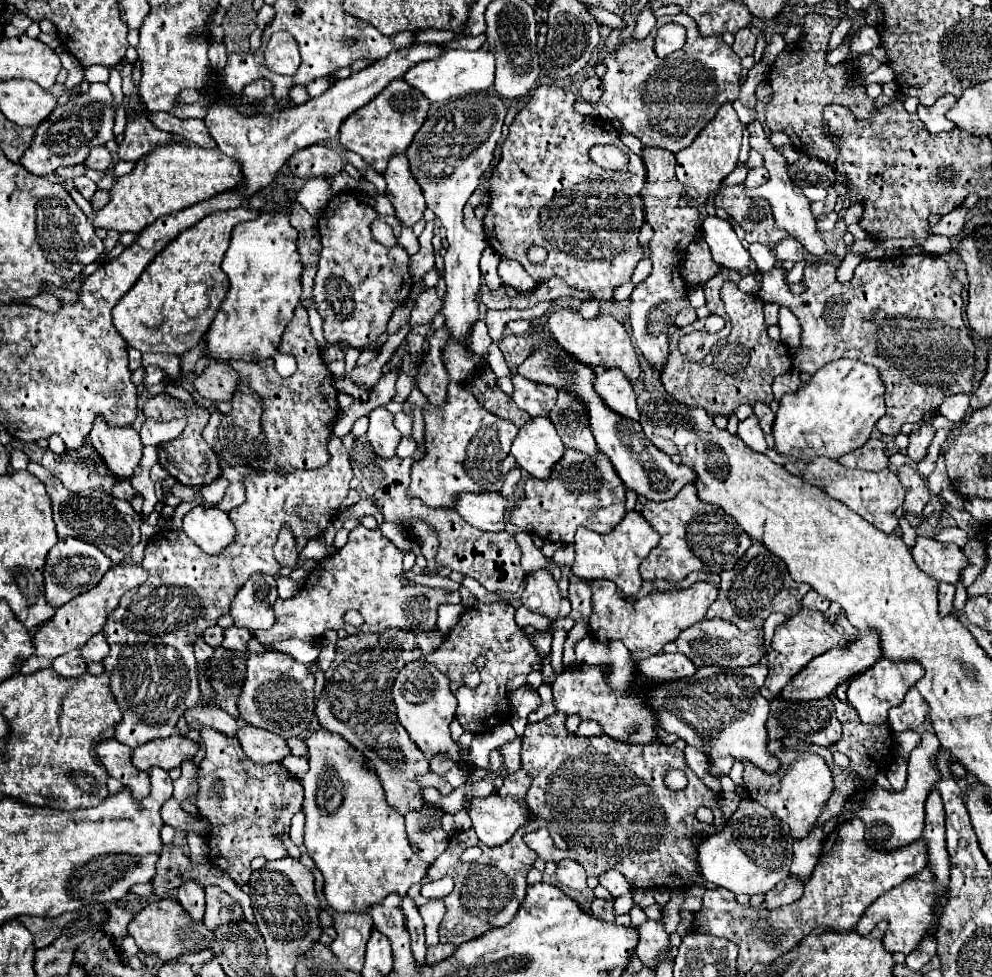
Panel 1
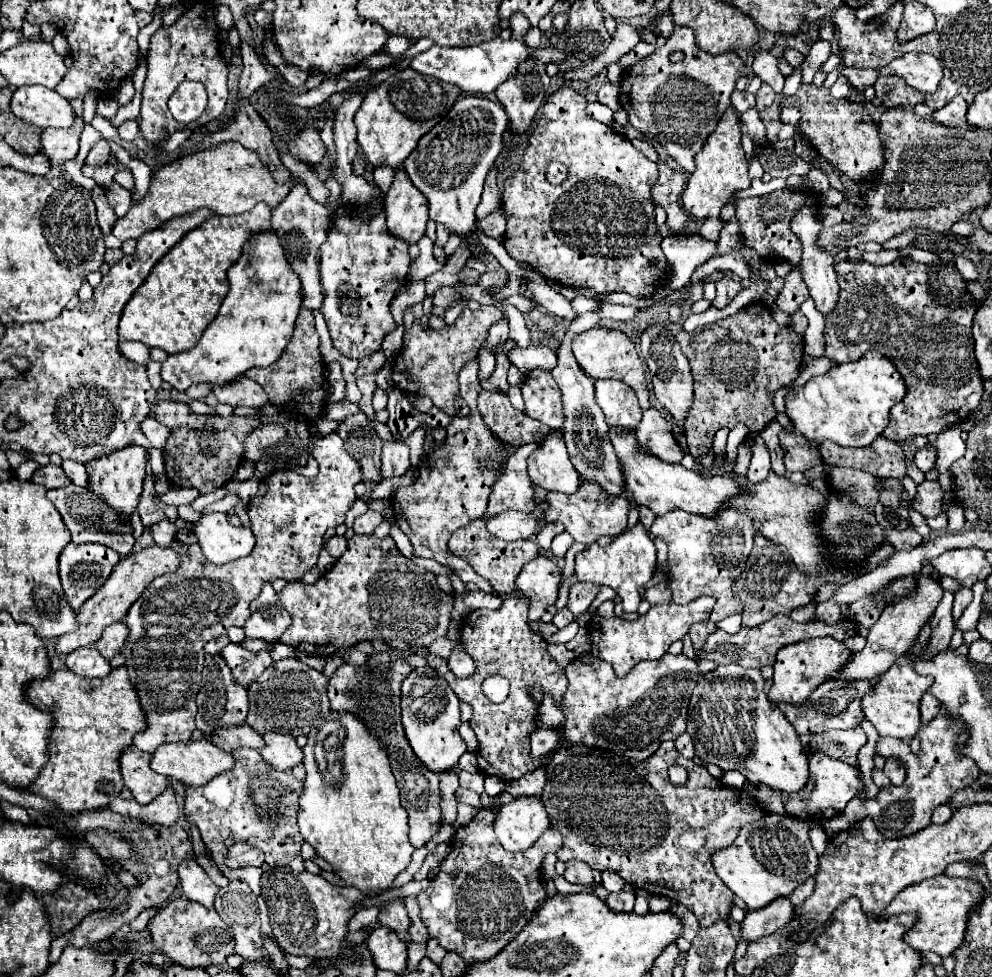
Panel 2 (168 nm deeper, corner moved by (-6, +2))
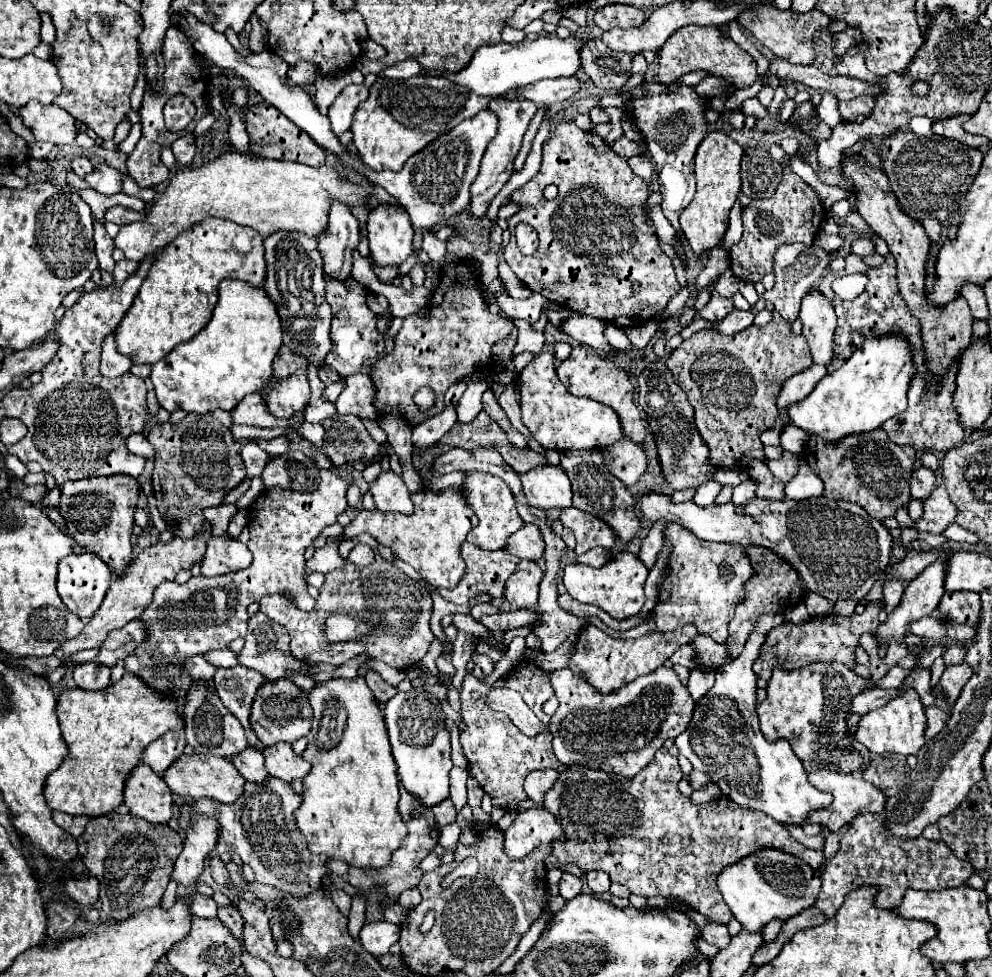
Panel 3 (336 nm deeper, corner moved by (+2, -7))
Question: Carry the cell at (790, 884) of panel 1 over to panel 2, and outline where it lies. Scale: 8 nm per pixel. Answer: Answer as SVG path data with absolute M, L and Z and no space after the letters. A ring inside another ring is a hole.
M772 900L768 908L748 910L742 922L742 938L756 940L768 936L778 928L786 926L792 920L792 914L794 914L794 906L790 900Z

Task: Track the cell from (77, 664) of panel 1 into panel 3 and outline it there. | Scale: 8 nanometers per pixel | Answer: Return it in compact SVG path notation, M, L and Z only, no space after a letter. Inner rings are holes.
M82 663L74 669L74 681L82 689L102 691L110 685L110 667L98 663Z

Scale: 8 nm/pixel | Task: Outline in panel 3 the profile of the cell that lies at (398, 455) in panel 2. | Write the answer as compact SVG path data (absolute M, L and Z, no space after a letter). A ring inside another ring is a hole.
M380 473L380 477L370 485L370 491L374 495L374 505L380 511L392 511L392 513L412 513L412 501L410 491L406 489L402 477L390 473Z

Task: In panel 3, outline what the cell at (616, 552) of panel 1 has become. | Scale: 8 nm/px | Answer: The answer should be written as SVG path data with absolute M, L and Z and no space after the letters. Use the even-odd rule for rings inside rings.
M622 551L600 569L588 567L582 563L568 565L564 569L564 587L572 599L576 599L580 603L596 605L596 607L604 609L610 617L622 621L622 619L628 619L642 611L646 577L648 577L648 569L642 565L642 561L636 555Z

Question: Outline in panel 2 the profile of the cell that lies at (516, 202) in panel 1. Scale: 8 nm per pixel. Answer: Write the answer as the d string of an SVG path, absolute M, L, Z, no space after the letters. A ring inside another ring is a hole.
M568 86L558 88L546 98L540 110L540 118L528 136L520 170L504 180L502 206L506 232L502 244L516 262L530 264L546 280L572 288L590 288L598 294L626 292L634 298L650 298L658 286L664 286L666 276L662 272L668 268L660 250L662 236L654 224L654 204L650 198L656 178L658 166L636 150L626 136L586 114L586 98L580 92ZM554 160L568 168L568 178L558 186L550 184L544 176L548 164ZM650 262L656 266L650 268Z

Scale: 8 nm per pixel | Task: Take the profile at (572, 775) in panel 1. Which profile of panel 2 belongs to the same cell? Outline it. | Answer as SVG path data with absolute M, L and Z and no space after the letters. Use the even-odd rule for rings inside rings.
M674 742L660 744L654 756L644 760L642 766L608 750L588 746L558 748L546 756L544 770L548 780L540 800L552 820L552 826L564 836L564 844L556 852L558 860L582 860L586 864L598 864L598 870L612 870L644 892L684 904L694 912L700 926L712 926L714 922L728 918L728 912L734 906L734 896L732 890L718 880L718 874L712 868L712 854L732 844L744 824L764 816L764 810L748 792L722 786L722 782L712 778L704 766L680 756ZM674 764L686 766L692 784L670 784L666 772Z

